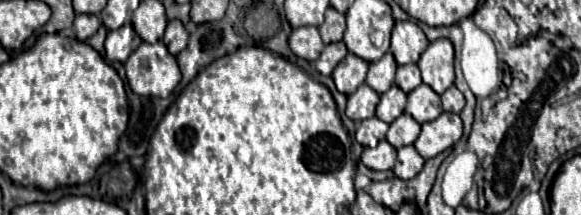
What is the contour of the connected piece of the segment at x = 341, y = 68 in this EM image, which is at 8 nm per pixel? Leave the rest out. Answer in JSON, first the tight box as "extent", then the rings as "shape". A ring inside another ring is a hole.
{"extent":[333,53,367,95],"shape":[[[349,53],[333,71],[333,81],[339,93],[343,95],[351,95],[359,85],[365,83],[365,75],[367,75],[367,63],[361,57],[355,57],[353,53]]]}

